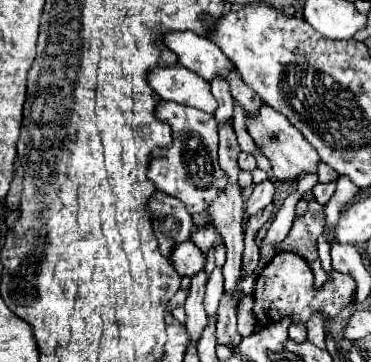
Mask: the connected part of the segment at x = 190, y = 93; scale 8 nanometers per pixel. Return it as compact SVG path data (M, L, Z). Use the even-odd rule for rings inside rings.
M179 64L161 68L153 66L147 72L147 82L163 100L205 110L207 114L213 114L217 110L217 100L209 90L209 82Z

